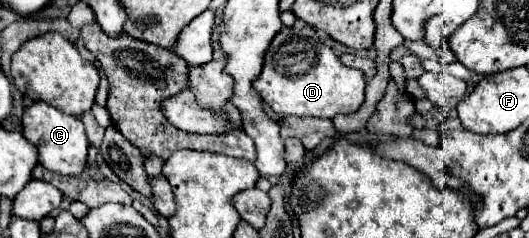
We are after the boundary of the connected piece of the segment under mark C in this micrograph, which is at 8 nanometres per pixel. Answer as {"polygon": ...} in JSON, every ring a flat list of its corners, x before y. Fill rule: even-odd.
{"polygon":[[34,101,30,107,24,109,22,135,36,145,38,163,48,171,60,175,78,175,80,171,84,171,88,157,88,139,84,133,84,125,78,117,72,117,44,101]]}

